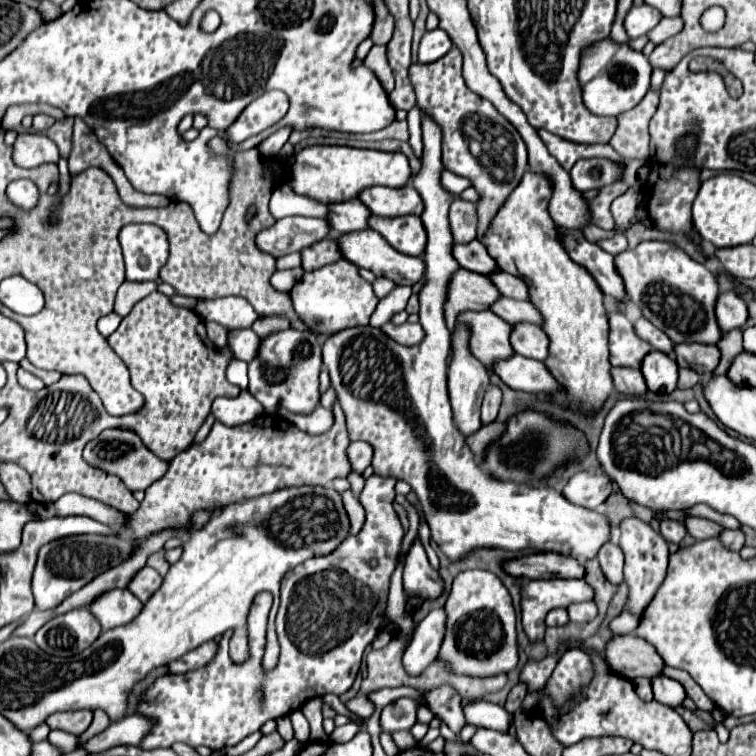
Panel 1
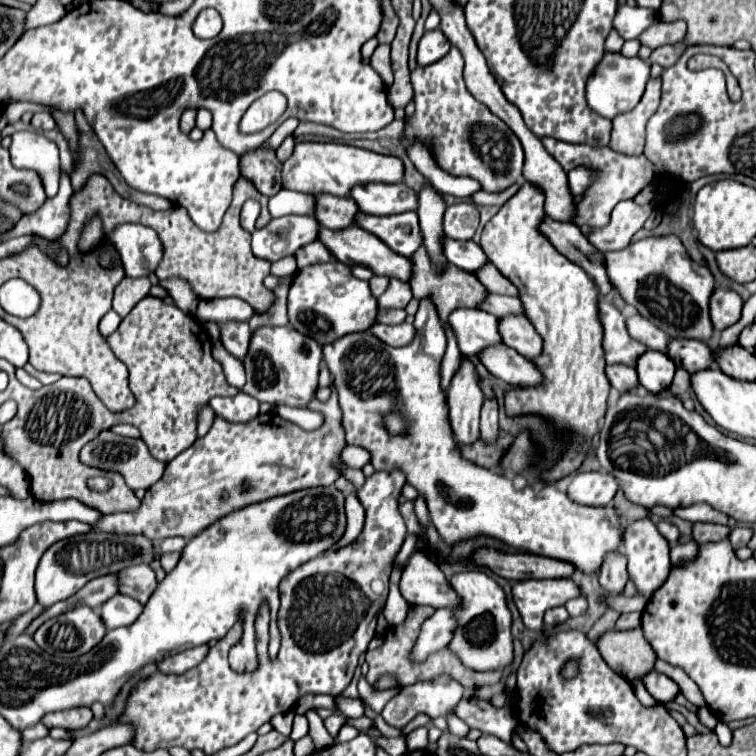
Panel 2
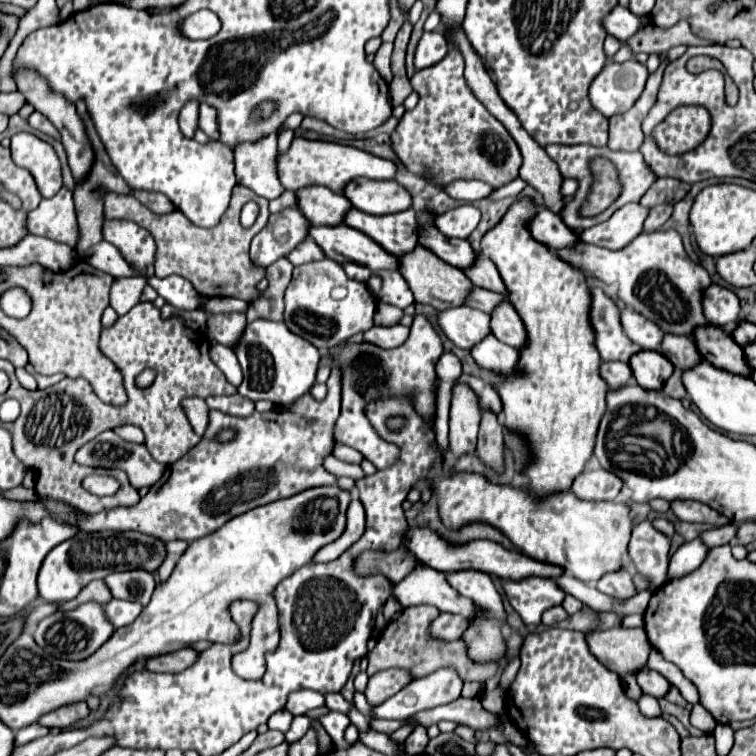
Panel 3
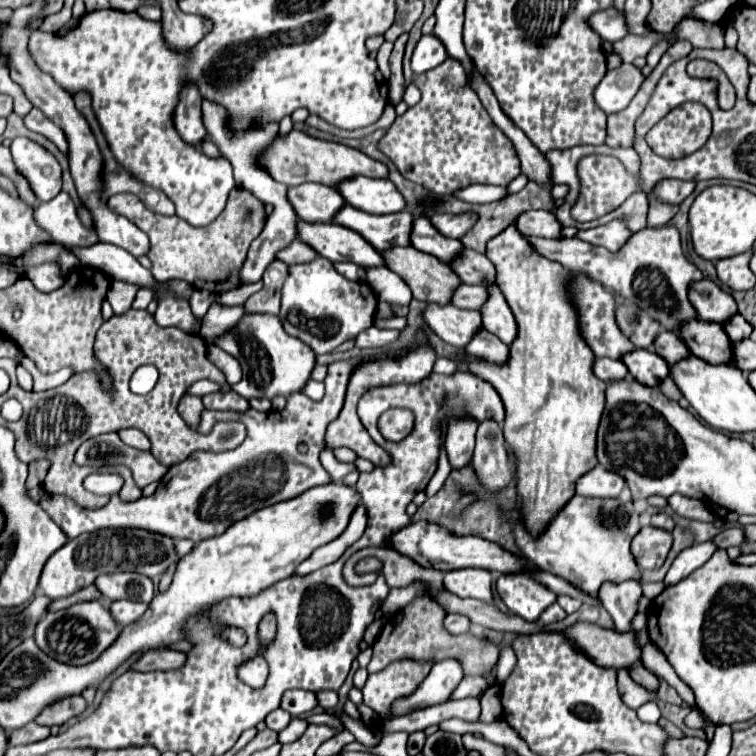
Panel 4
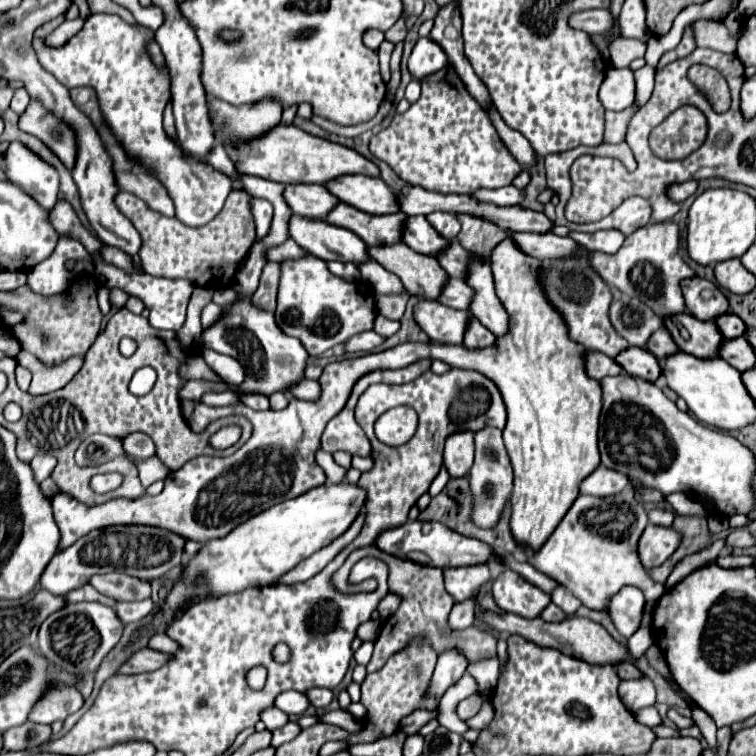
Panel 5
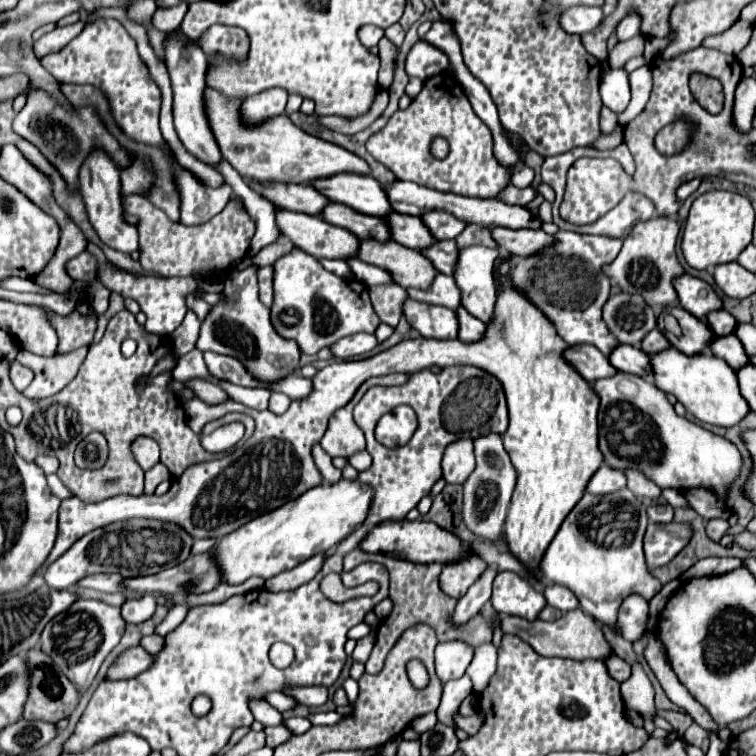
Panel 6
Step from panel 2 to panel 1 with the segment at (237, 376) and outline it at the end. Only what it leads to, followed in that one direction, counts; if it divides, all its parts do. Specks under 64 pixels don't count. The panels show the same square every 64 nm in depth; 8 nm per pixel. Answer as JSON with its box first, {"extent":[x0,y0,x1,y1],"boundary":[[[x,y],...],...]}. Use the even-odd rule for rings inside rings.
{"extent":[226,360,248,390],"boundary":[[[232,360],[228,370],[226,370],[226,378],[232,384],[240,386],[242,390],[246,390],[248,388],[248,364],[242,362],[242,360]]]}

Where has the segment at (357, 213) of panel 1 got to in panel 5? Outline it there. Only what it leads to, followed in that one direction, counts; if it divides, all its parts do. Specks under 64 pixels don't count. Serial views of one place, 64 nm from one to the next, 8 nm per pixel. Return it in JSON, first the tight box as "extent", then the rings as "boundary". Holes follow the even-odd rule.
{"extent":[284,184,340,220],"boundary":[[[320,184],[286,186],[284,200],[288,202],[294,214],[316,218],[316,220],[326,220],[326,214],[336,204],[340,204],[340,200],[332,196],[326,186],[320,186]]]}

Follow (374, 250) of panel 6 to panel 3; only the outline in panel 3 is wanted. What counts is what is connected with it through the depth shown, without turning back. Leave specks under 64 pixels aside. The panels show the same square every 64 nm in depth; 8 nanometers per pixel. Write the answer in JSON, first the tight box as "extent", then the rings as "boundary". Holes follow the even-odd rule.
{"extent":[400,246,472,312],"boundary":[[[420,246],[400,256],[400,274],[404,276],[404,280],[408,280],[408,286],[414,292],[414,300],[432,306],[438,312],[444,312],[454,306],[464,306],[464,300],[472,294],[472,282],[468,280],[468,276],[464,276],[460,268],[444,264],[444,260],[440,260],[434,252],[428,252]]]}

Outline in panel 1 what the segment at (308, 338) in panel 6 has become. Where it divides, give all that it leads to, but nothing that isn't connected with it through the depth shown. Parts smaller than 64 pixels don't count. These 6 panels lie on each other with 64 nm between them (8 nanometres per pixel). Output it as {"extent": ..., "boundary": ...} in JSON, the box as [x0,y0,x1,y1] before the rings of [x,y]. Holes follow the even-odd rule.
{"extent":[290,258,378,338],"boundary":[[[344,258],[334,264],[322,266],[318,270],[306,272],[302,276],[302,280],[296,282],[296,286],[290,290],[290,294],[292,294],[294,310],[298,312],[298,316],[314,332],[318,332],[320,338],[326,338],[326,336],[340,332],[344,328],[350,328],[350,326],[368,324],[368,320],[378,304],[372,284],[360,276],[356,264],[352,264]]]}

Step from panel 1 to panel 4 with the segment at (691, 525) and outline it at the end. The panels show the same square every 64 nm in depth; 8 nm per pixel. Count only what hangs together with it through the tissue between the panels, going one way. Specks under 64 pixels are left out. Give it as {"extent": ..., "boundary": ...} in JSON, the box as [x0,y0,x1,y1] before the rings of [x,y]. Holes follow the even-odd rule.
{"extent":[712,526,744,548],"boundary":[[[732,526],[732,528],[724,528],[720,534],[716,534],[712,538],[712,542],[718,548],[730,548],[730,546],[738,546],[744,542],[744,532],[742,526]]]}

